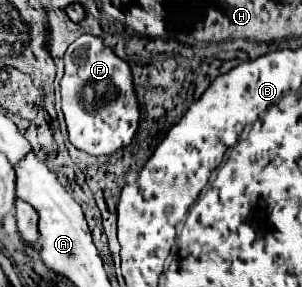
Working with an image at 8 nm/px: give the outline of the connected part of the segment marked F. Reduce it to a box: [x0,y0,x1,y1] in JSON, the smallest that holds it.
[60,35,140,155]

